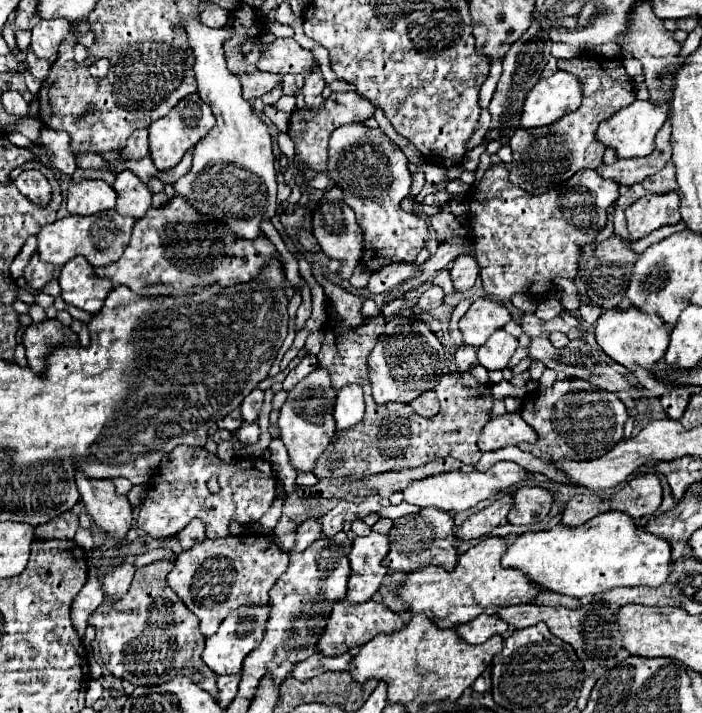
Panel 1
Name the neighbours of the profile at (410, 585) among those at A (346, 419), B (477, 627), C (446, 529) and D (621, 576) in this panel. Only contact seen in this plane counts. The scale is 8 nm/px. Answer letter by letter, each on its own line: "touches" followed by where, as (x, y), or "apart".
A: apart
B: touches (475, 617)
C: touches (436, 565)
D: touches (519, 571)

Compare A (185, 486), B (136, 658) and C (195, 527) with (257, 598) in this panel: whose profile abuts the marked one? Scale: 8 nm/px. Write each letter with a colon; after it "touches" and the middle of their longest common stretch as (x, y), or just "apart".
A: touches (217, 538)
B: touches (187, 608)
C: touches (194, 545)

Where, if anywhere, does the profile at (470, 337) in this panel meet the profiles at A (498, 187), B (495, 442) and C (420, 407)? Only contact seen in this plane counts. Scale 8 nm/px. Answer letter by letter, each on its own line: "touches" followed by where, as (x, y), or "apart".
A: touches (494, 298)
B: apart
C: apart

